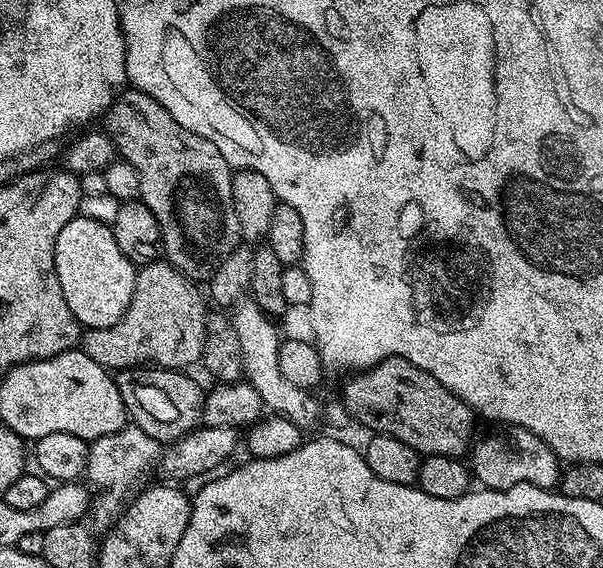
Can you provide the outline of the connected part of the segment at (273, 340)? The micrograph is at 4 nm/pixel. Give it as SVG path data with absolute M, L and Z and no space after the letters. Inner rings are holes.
M247 298L234 305L231 325L237 330L237 342L241 342L243 355L243 376L246 383L261 394L264 409L270 410L276 416L284 416L295 423L298 428L310 430L321 420L321 404L314 400L312 393L305 388L293 386L293 382L285 382L285 374L281 374L281 366L277 363L281 335L275 329L276 321L256 306L254 299Z

